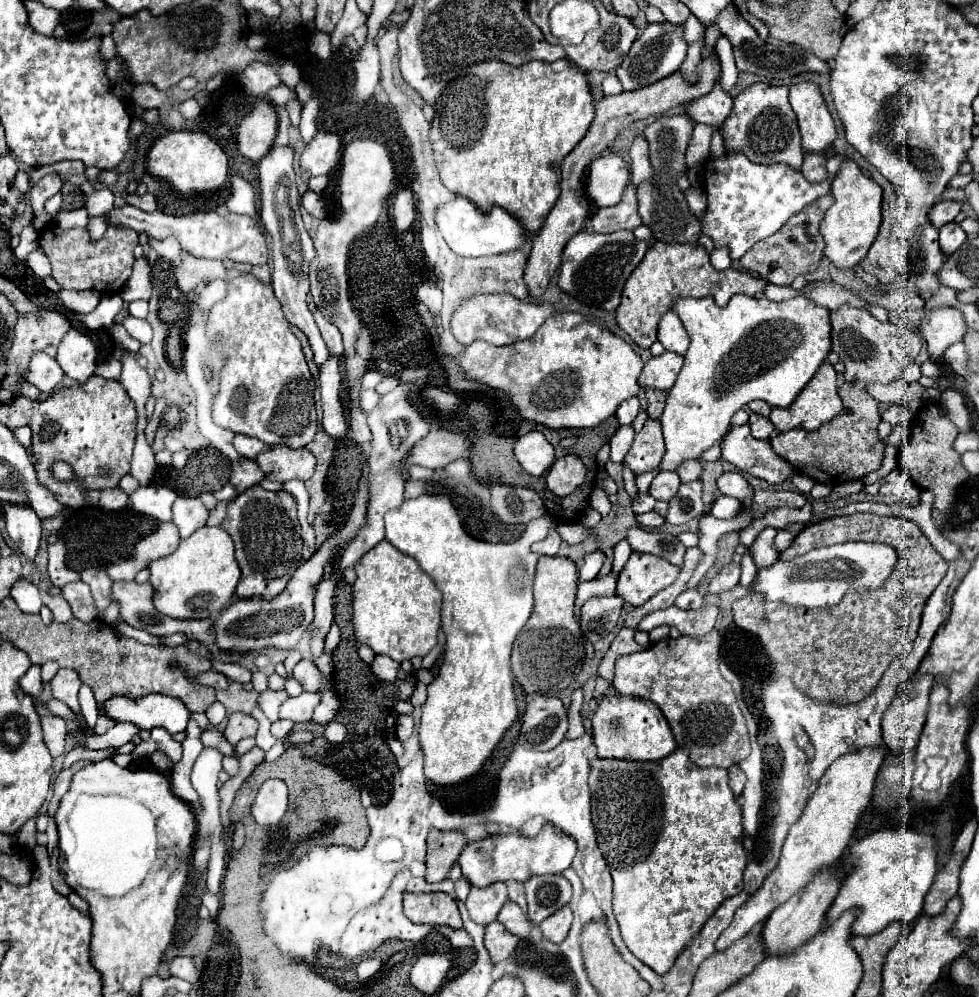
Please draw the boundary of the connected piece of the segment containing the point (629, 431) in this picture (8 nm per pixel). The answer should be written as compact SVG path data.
M622 427L622 429L618 429L618 431L614 433L612 441L610 441L610 449L612 449L610 459L612 459L614 463L622 463L624 457L626 457L626 453L628 453L628 449L630 449L630 445L632 445L632 441L634 441L634 429L632 429L632 427Z

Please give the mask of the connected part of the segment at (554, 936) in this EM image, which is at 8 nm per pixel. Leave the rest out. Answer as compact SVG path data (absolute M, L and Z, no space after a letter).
M562 907L552 917L544 919L538 927L548 941L562 943L570 931L570 925L572 925L572 911L570 911L570 907Z

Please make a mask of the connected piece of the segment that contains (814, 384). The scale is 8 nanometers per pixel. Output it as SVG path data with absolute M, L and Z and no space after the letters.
M824 361L824 365L816 371L816 377L812 377L812 381L808 381L808 385L800 391L800 395L794 399L794 403L790 407L786 407L786 409L772 407L770 421L782 433L790 431L790 429L796 429L796 427L806 429L806 431L816 431L824 423L828 423L834 415L838 415L840 411L842 411L842 399L838 397L836 371L834 371L834 367L828 361Z

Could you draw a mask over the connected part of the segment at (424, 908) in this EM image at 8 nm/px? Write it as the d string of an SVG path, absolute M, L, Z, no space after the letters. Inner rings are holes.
M406 893L404 915L412 923L446 925L452 929L462 929L462 919L456 901L446 893Z

